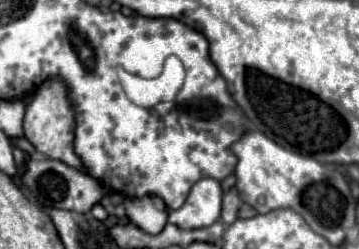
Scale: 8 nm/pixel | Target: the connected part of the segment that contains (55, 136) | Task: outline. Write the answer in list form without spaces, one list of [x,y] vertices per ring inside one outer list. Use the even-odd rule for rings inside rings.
[[[48,79],[36,89],[34,99],[26,105],[24,137],[34,145],[34,149],[38,153],[42,153],[50,159],[58,159],[58,161],[82,171],[82,161],[74,153],[74,111],[68,101],[66,85],[62,81]]]

